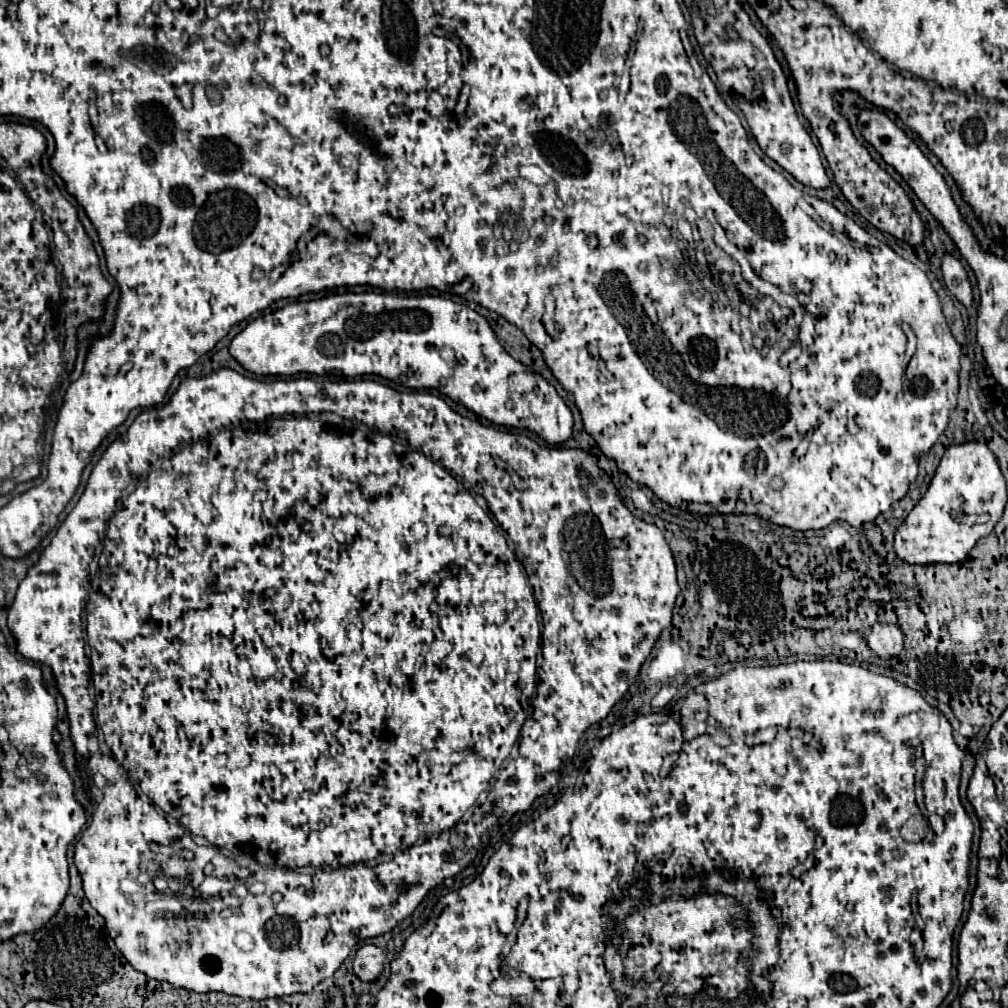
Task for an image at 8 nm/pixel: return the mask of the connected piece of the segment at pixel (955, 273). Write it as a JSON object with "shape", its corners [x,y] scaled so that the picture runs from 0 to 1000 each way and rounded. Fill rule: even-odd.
{"shape":[[[938,252],[936,258],[934,258],[934,268],[938,270],[936,278],[941,286],[941,290],[957,304],[957,306],[963,306],[965,304],[965,288],[963,288],[963,280],[959,276],[959,268],[955,266],[955,262],[943,254],[943,252]]]}

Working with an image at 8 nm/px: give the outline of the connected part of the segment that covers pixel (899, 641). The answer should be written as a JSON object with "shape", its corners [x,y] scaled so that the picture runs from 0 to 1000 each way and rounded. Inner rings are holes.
{"shape":[[[866,619],[866,623],[860,629],[862,643],[874,651],[874,653],[886,653],[896,647],[898,629],[890,619]]]}

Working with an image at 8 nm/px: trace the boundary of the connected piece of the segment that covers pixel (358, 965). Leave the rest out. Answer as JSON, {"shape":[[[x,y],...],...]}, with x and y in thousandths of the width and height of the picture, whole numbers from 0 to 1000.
{"shape":[[[362,937],[352,946],[350,966],[358,974],[370,974],[380,964],[380,956],[382,956],[382,946],[374,938]]]}

